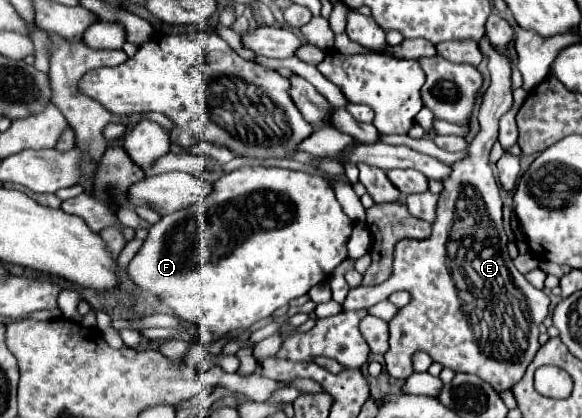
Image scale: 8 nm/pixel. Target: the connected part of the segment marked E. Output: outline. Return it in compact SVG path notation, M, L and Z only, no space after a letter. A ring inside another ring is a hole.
M487 36L479 40L479 48L489 58L487 68L491 72L491 84L479 110L481 132L471 142L469 158L453 164L451 176L443 180L431 238L405 238L397 242L391 278L377 286L353 288L343 302L343 310L365 310L387 300L395 290L407 290L411 302L389 322L391 346L385 354L387 372L391 376L411 376L411 356L413 352L423 350L445 368L481 376L499 392L505 388L509 390L523 378L525 368L539 350L539 324L549 312L549 298L543 290L537 290L525 280L507 254L499 188L489 166L489 152L499 132L497 122L513 104L511 56L497 46L491 46ZM475 296L481 296L485 302L483 314L477 310L481 306L475 304Z

